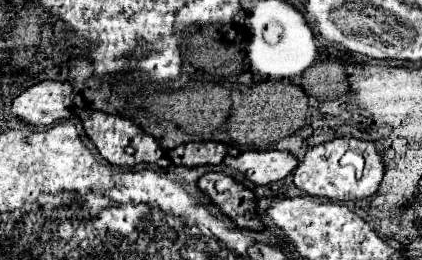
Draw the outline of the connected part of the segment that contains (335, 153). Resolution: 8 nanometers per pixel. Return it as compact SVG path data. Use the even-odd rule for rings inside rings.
M338 137L338 139L332 139L332 141L326 141L322 145L316 145L312 147L302 165L296 167L294 171L294 185L308 193L308 195L316 195L316 197L326 197L326 199L334 199L334 201L352 201L352 199L362 199L362 197L368 197L368 195L374 195L376 189L378 189L378 183L384 175L384 165L382 165L382 159L380 155L376 153L374 145L368 143L368 141L360 141L360 139L352 139L352 137ZM348 151L358 151L366 165L364 165L364 173L360 179L356 177L342 177L342 173L338 169L342 168L339 164L340 157Z

